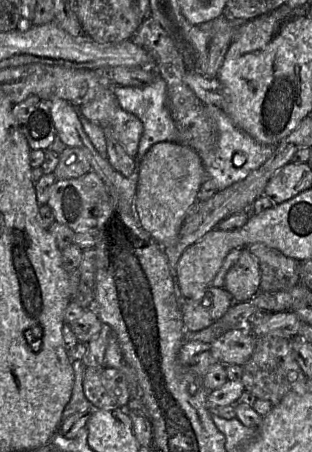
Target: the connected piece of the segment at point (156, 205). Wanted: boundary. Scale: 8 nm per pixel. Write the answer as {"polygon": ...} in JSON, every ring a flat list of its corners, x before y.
{"polygon":[[176,142,154,144,138,162,135,210,141,226,164,249,177,242,189,210,198,201,198,191,206,178,200,155,193,148]]}

